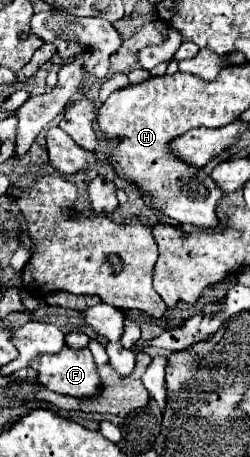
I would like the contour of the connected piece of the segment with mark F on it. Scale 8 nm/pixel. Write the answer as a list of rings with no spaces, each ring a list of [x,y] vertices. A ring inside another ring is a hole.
[[[64,346],[58,354],[42,354],[34,358],[28,366],[36,370],[36,380],[42,386],[64,396],[94,398],[102,386],[88,348],[74,352]]]

